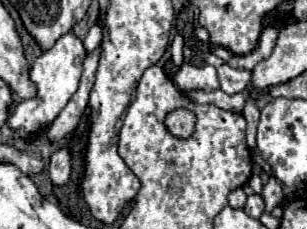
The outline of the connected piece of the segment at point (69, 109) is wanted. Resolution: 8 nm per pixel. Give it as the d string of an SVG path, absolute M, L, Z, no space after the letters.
M100 48L90 52L88 58L84 60L84 72L82 72L82 78L80 78L80 86L74 92L74 96L70 98L70 102L64 106L64 110L58 114L58 118L52 122L52 126L48 130L50 140L60 140L60 138L68 136L76 128L76 124L78 124L86 104L88 104L90 88L94 86L98 60L100 60Z

